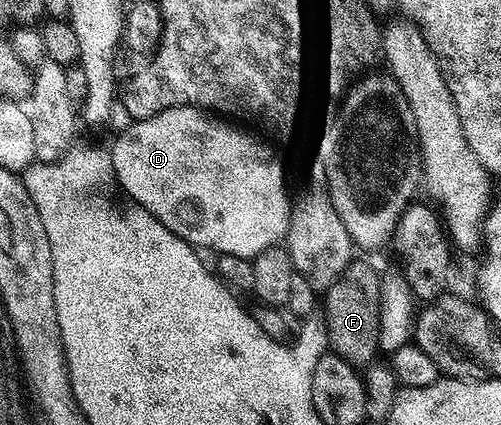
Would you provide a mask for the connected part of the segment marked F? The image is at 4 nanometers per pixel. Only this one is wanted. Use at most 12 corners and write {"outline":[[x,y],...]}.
{"outline":[[353,259],[325,289],[326,338],[355,369],[375,363],[382,278]]}

